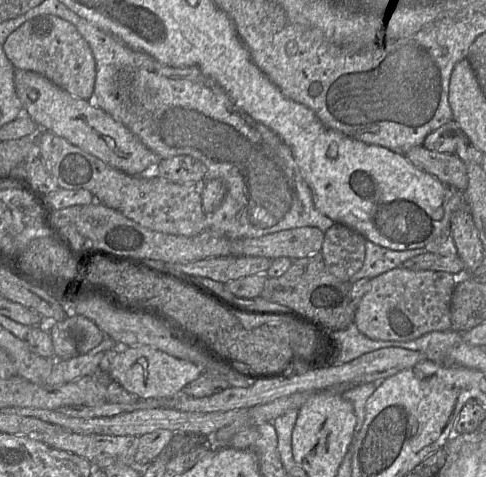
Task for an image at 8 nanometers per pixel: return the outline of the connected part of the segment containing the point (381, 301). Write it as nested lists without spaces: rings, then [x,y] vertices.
[[[402,266],[370,280],[369,290],[355,308],[353,324],[373,340],[410,341],[434,331],[451,329],[450,302],[458,279],[444,271],[414,271]]]

